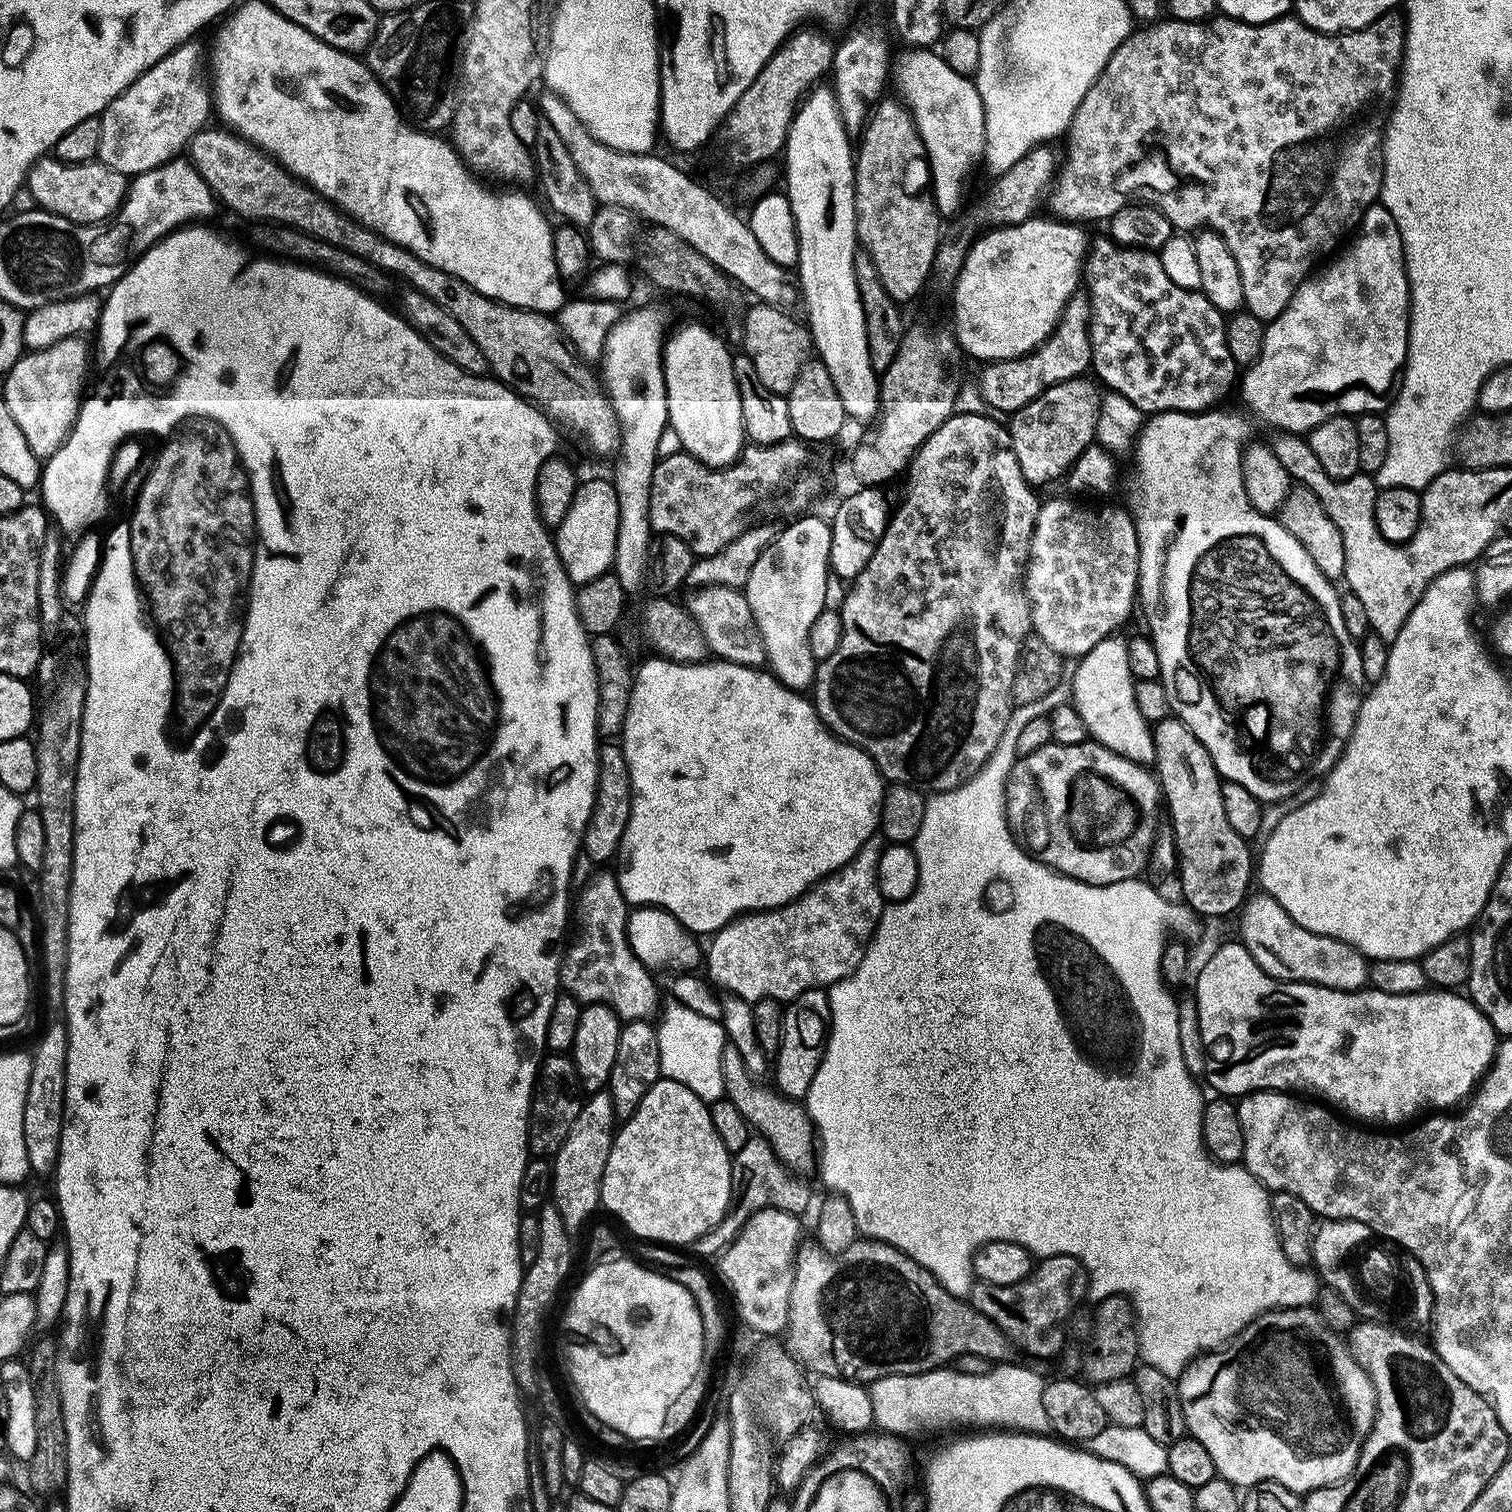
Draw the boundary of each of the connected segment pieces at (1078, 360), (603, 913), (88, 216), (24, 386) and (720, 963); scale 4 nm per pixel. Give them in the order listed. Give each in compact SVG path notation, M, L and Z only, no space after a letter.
M1077 294L1073 296L1072 301L1068 303L1066 306L1066 310L1062 314L1062 318L1060 319L1060 325L1056 327L1056 329L1052 332L1052 337L1048 339L1040 348L1036 349L1035 352L1032 352L1028 356L1019 356L1017 360L1001 360L999 362L992 362L987 365L988 368L984 372L984 377L978 380L978 385L981 390L981 394L984 396L987 403L990 406L994 406L997 410L1002 410L1009 414L1015 414L1017 412L1021 412L1026 406L1030 406L1030 402L1034 402L1038 399L1042 394L1046 394L1053 388L1054 386L1058 386L1059 384L1065 384L1066 382L1070 382L1071 380L1079 380L1081 377L1085 375L1084 371L1089 371L1092 368L1092 300L1087 294Z
M612 870L597 871L600 873L585 886L580 905L577 908L575 905L574 924L580 927L580 937L573 942L572 949L566 952L566 962L561 963L560 982L567 995L585 1006L606 1006L619 1014L624 1022L651 1021L662 1008L660 992L656 989L657 977L636 957L630 946L630 905L622 894L617 873L608 871Z
M55 158L39 160L32 167L26 185L39 207L50 214L66 218L73 226L100 226L111 221L123 207L129 192L130 180L99 162L90 164L63 164Z
M77 338L58 342L41 352L29 351L22 356L3 381L5 384L2 399L8 403L10 414L14 414L14 422L18 422L18 426L26 434L34 454L39 456L41 461L47 462L54 454L58 454L60 447L68 441L68 435L72 433L72 427L76 425L76 420L80 416L80 406L84 403L86 393L89 391L88 348L83 344L84 342L83 339Z
M873 842L866 845L845 868L838 870L832 876L828 876L825 880L820 881L815 888L810 889L803 898L796 900L793 904L788 904L784 908L775 908L772 912L754 912L747 916L741 916L739 920L733 920L732 923L727 924L723 930L715 933L710 940L712 949L710 949L709 952L707 949L706 952L706 968L708 964L709 976L707 976L707 979L711 981L713 985L715 985L714 983L721 984L726 990L724 992L727 993L729 997L736 997L749 1002L755 1002L757 1000L791 1002L807 992L831 989L832 985L853 976L862 962L868 945L871 944L872 939L876 937L876 928L880 924L880 919L886 907L886 901L880 883L880 857L884 855L886 848L883 843L880 844L879 842Z

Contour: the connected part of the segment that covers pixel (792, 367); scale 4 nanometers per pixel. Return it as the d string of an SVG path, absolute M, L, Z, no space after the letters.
M757 303L756 308L752 308L748 312L748 317L742 320L744 325L744 335L742 343L744 343L743 351L752 359L754 366L758 370L758 378L762 378L763 384L769 390L774 390L774 394L779 396L787 396L790 390L794 390L794 382L798 382L798 374L802 370L802 366L810 359L810 353L813 351L814 345L809 329L803 323L800 324L796 320L791 320L789 313L783 308L772 308L768 304Z

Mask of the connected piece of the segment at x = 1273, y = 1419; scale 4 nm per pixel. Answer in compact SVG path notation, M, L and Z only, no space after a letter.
M1315 1307L1285 1308L1269 1312L1267 1316L1262 1316L1256 1323L1251 1324L1245 1332L1241 1332L1227 1346L1221 1347L1219 1351L1220 1378L1218 1378L1218 1386L1214 1388L1216 1400L1212 1402L1212 1406L1206 1404L1208 1412L1202 1412L1206 1408L1204 1404L1196 1406L1196 1412L1188 1408L1184 1411L1188 1436L1206 1448L1207 1454L1210 1454L1210 1458L1213 1459L1219 1479L1232 1484L1237 1490L1247 1490L1256 1484L1274 1482L1286 1486L1286 1490L1294 1490L1305 1497L1309 1492L1317 1492L1323 1488L1332 1488L1336 1484L1341 1484L1352 1475L1360 1461L1360 1451L1364 1449L1364 1444L1372 1433L1372 1427L1376 1421L1376 1391L1374 1382L1368 1376L1368 1371L1356 1360L1356 1353L1351 1343L1323 1320Z

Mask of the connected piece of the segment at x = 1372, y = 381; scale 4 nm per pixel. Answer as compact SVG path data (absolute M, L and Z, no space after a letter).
M1383 206L1370 209L1360 223L1354 239L1332 262L1333 264L1325 272L1317 271L1309 278L1292 299L1292 305L1277 320L1271 321L1267 325L1264 333L1263 354L1245 371L1248 372L1245 376L1243 373L1242 388L1244 384L1244 400L1248 403L1249 410L1258 419L1265 420L1270 427L1276 428L1272 430L1283 430L1288 434L1311 434L1316 428L1322 427L1328 420L1336 417L1359 418L1384 414L1391 409L1394 403L1394 393L1397 391L1398 381L1408 363L1408 331L1412 325L1412 288L1408 284L1408 263L1404 260L1404 243L1402 234L1394 222L1394 214L1390 214L1390 210L1386 210Z

